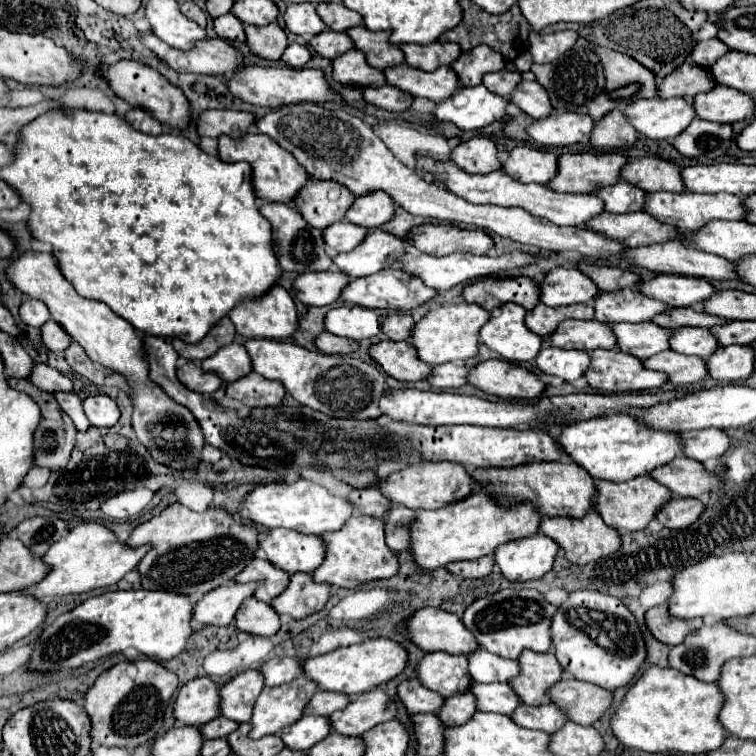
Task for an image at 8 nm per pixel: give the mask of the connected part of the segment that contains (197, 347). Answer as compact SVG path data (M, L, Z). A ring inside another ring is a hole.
M225 317L209 331L209 335L203 341L189 345L189 343L183 343L181 339L173 339L173 347L179 353L179 357L199 363L199 361L215 355L221 347L231 345L233 339L235 339L235 327L231 323L231 319Z

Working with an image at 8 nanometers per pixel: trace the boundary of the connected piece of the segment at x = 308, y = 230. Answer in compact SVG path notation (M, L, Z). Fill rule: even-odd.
M263 203L259 211L273 225L273 241L275 241L277 257L285 271L309 273L309 271L329 271L329 267L333 267L333 261L327 255L327 247L323 241L323 231L311 227L297 209L285 203Z

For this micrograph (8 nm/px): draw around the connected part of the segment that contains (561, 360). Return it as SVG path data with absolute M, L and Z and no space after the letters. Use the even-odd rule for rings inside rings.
M543 345L535 363L537 363L537 369L547 375L573 381L587 371L591 359L589 359L589 353L579 349L561 349L553 345Z

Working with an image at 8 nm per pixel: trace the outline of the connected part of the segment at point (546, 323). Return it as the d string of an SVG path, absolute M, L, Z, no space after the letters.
M539 303L535 309L527 311L525 325L541 335L549 337L557 325L565 319L595 319L595 309L593 305L569 305L569 307L547 307Z

